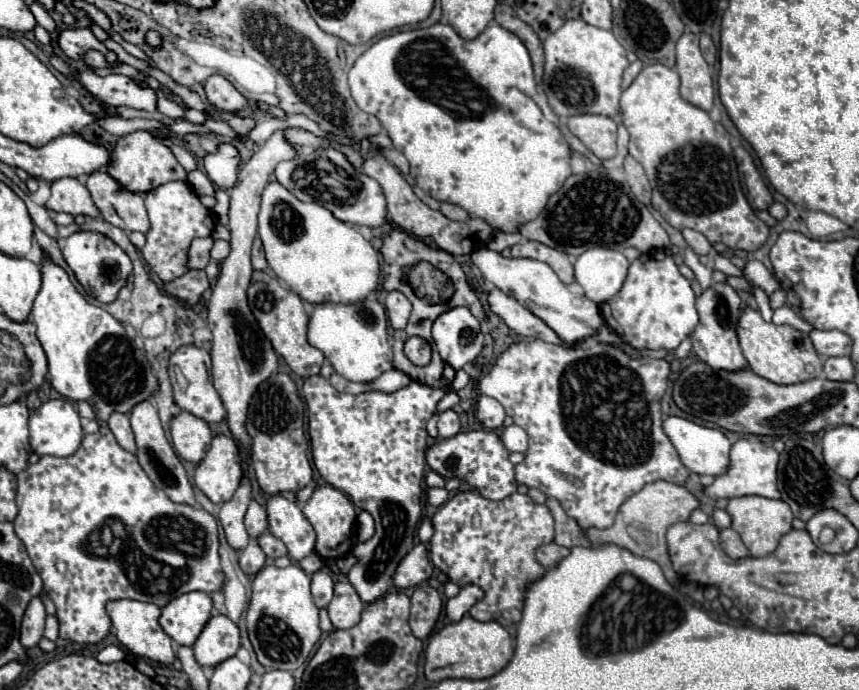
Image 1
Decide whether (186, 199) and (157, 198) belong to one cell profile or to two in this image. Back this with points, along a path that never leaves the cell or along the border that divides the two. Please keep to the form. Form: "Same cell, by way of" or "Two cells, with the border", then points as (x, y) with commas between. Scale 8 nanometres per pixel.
Same cell, by way of (171, 199)

